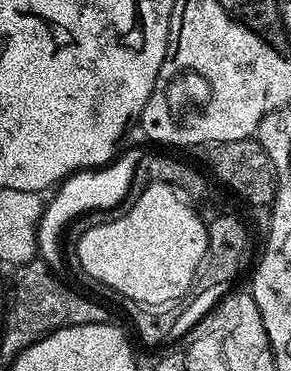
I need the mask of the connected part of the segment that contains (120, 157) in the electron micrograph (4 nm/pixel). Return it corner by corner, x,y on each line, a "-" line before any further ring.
130,148
124,154
119,153
112,161
100,169
84,169
61,181
51,198
45,203
44,212
40,216
37,232
37,253
47,262
52,272
63,273
60,236
63,237
68,224
82,213
96,209
110,209
127,196
133,180
135,168
144,157
145,151
140,148

